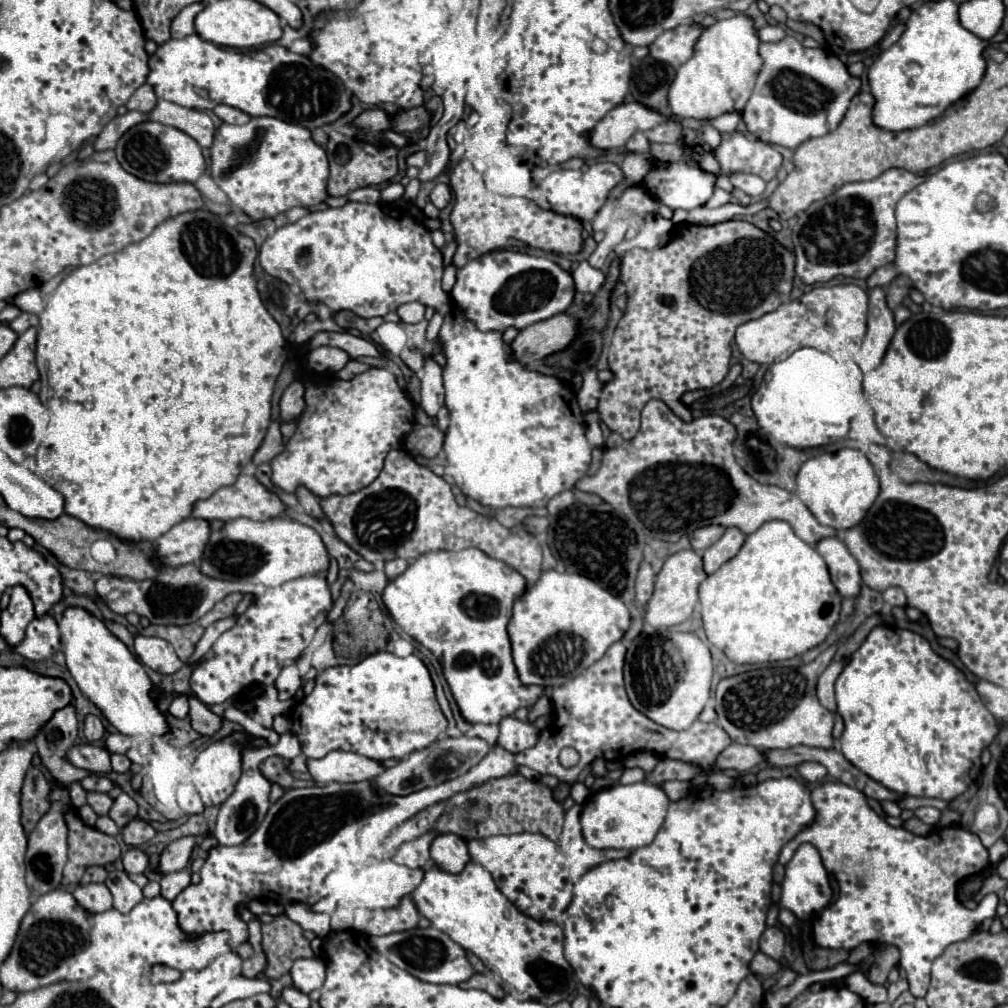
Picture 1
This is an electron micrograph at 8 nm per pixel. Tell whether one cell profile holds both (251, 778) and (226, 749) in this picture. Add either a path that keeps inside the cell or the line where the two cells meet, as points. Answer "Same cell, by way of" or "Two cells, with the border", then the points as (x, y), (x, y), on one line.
Two cells, with the border (220, 806), (233, 793), (235, 784), (239, 781), (239, 778), (241, 777), (241, 746)

